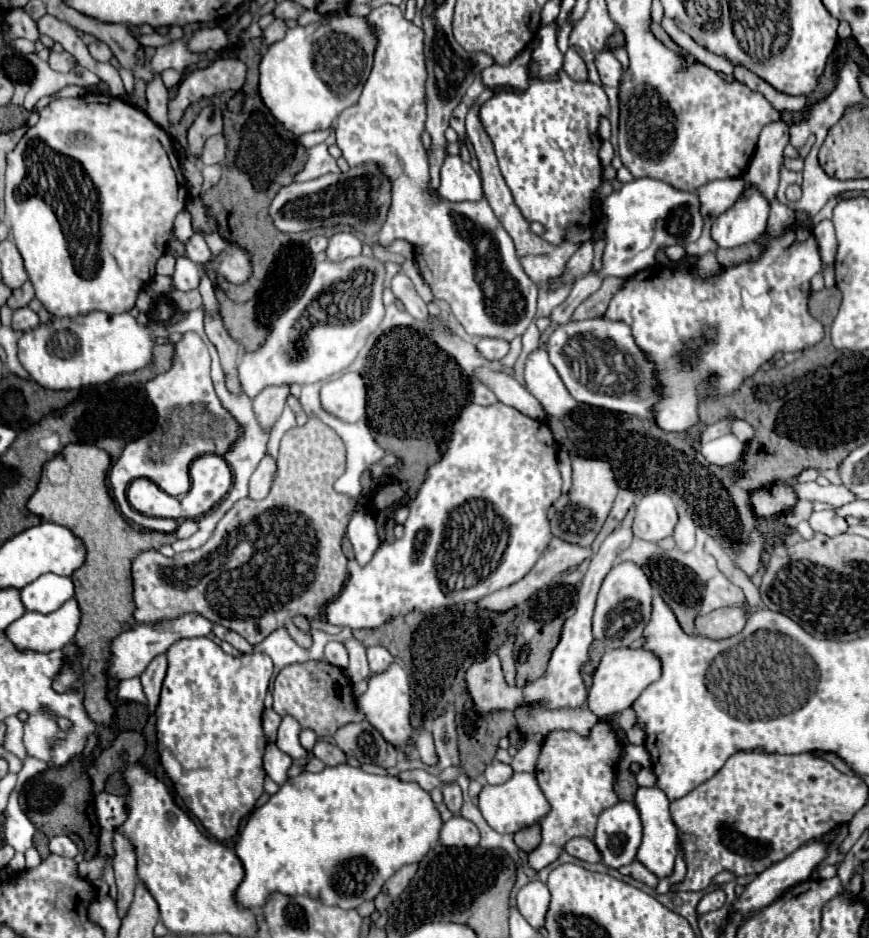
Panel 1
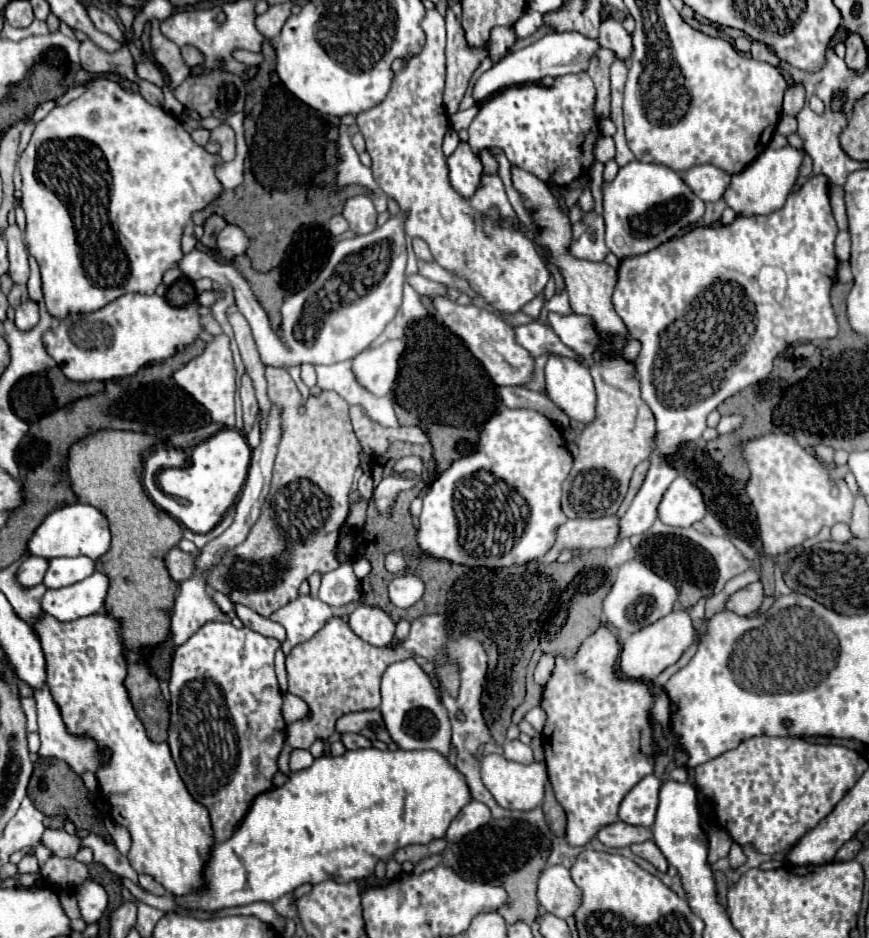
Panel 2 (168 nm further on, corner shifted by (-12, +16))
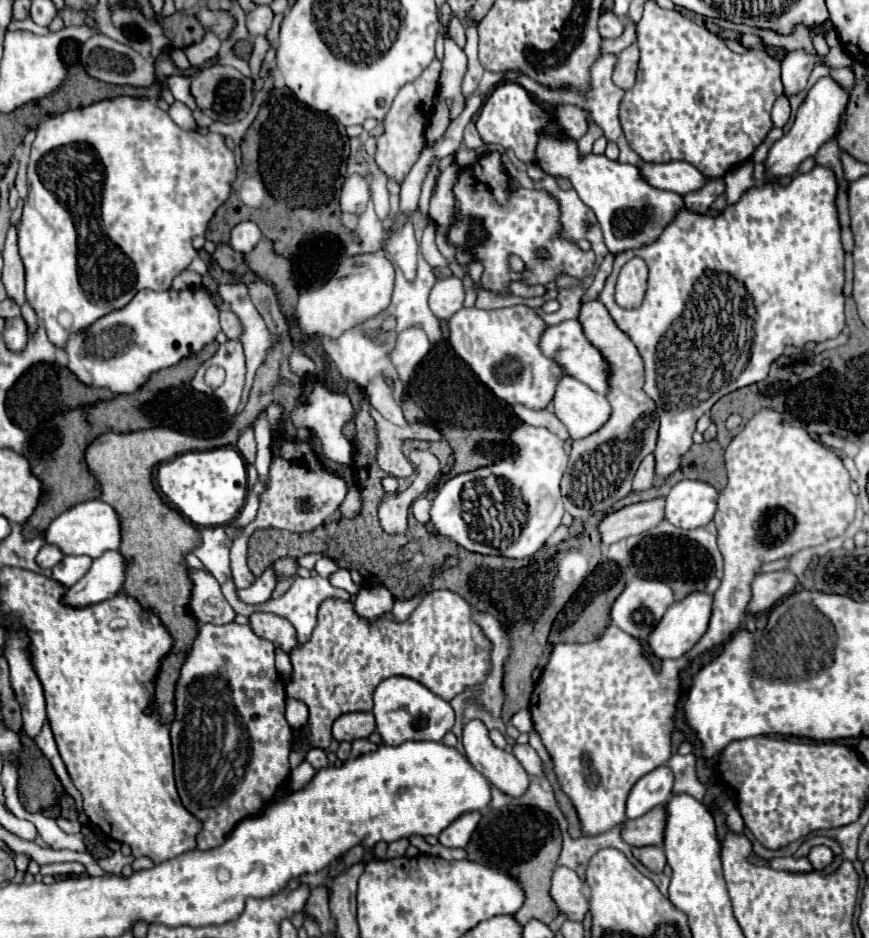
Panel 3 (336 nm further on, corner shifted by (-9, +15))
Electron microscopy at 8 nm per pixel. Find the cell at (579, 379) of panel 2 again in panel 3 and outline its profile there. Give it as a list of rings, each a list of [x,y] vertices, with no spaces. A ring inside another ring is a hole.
[[[563,375],[553,397],[553,411],[565,423],[571,439],[581,439],[599,429],[611,415],[605,395],[599,395],[571,375]]]

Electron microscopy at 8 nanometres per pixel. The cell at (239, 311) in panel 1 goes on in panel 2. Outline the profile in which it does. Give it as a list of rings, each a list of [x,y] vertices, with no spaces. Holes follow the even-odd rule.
[[[246,254],[236,256],[234,264],[240,266],[240,272],[248,278],[248,282],[252,284],[252,292],[256,294],[258,302],[264,306],[264,310],[270,316],[272,328],[278,330],[282,324],[282,316],[280,316],[280,306],[284,302],[284,290],[280,288],[280,280],[278,280],[278,268],[270,270],[270,272],[258,272],[252,268],[252,262]]]

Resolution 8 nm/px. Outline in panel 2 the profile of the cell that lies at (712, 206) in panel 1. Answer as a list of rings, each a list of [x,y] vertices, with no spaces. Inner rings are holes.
[[[702,164],[688,168],[682,174],[682,180],[704,202],[716,202],[724,196],[724,190],[730,182],[730,174],[712,164]]]

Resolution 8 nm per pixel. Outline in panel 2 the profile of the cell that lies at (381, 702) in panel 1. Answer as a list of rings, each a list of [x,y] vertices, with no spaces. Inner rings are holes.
[[[414,660],[394,662],[386,668],[382,676],[380,712],[382,712],[382,718],[392,742],[400,746],[402,750],[432,748],[448,756],[448,746],[450,746],[450,736],[452,736],[448,712],[444,704],[440,702],[440,696],[436,694],[428,674]]]

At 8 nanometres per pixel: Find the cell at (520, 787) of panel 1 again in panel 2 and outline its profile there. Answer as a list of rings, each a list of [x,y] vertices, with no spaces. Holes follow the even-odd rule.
[[[488,754],[480,758],[480,774],[482,774],[484,786],[492,792],[492,796],[502,808],[534,810],[544,800],[544,784],[548,780],[548,774],[542,762],[532,762],[526,766],[526,764],[506,760],[500,754]]]

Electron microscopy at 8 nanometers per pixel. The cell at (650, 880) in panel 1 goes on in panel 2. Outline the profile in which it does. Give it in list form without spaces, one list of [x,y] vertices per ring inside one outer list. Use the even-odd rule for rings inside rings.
[[[646,840],[646,842],[642,842],[642,844],[632,844],[630,848],[632,848],[632,852],[634,852],[636,856],[648,860],[648,862],[650,862],[652,866],[656,866],[660,872],[666,872],[668,862],[666,862],[664,854],[660,852],[660,848],[654,844],[654,840]]]

